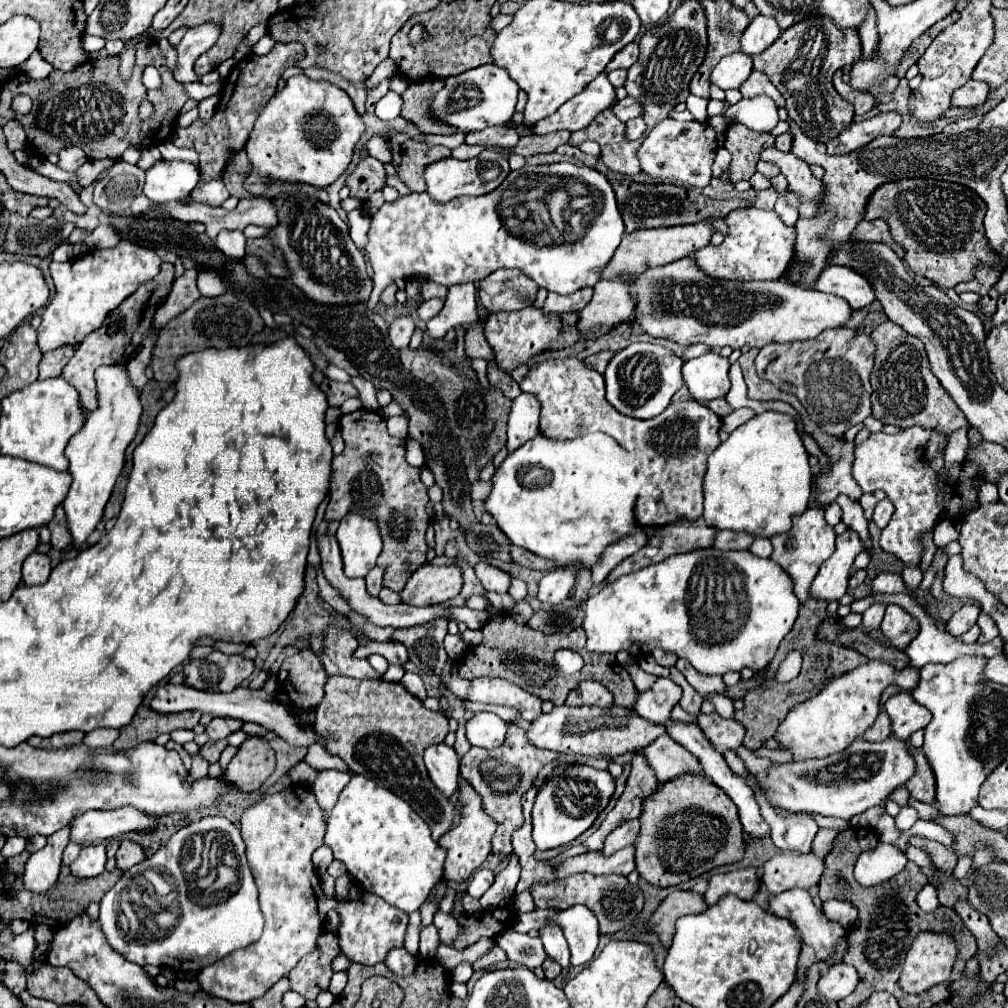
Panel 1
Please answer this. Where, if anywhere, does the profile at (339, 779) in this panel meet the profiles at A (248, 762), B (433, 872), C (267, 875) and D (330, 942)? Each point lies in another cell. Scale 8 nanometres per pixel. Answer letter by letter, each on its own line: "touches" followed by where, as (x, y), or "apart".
A: apart
B: touches (339, 793)
C: touches (316, 800)
D: apart

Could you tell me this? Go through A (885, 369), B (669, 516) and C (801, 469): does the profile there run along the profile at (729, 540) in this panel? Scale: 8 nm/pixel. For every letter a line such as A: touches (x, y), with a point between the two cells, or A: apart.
A: apart
B: apart
C: touches (737, 532)

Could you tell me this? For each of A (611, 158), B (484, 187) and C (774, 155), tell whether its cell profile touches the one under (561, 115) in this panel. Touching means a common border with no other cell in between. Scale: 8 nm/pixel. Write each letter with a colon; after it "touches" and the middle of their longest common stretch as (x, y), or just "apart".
A: touches (584, 127)
B: apart
C: apart

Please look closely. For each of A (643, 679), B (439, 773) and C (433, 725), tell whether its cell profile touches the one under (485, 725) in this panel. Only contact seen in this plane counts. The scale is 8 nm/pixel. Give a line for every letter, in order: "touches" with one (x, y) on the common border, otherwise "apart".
A: apart
B: apart
C: apart

